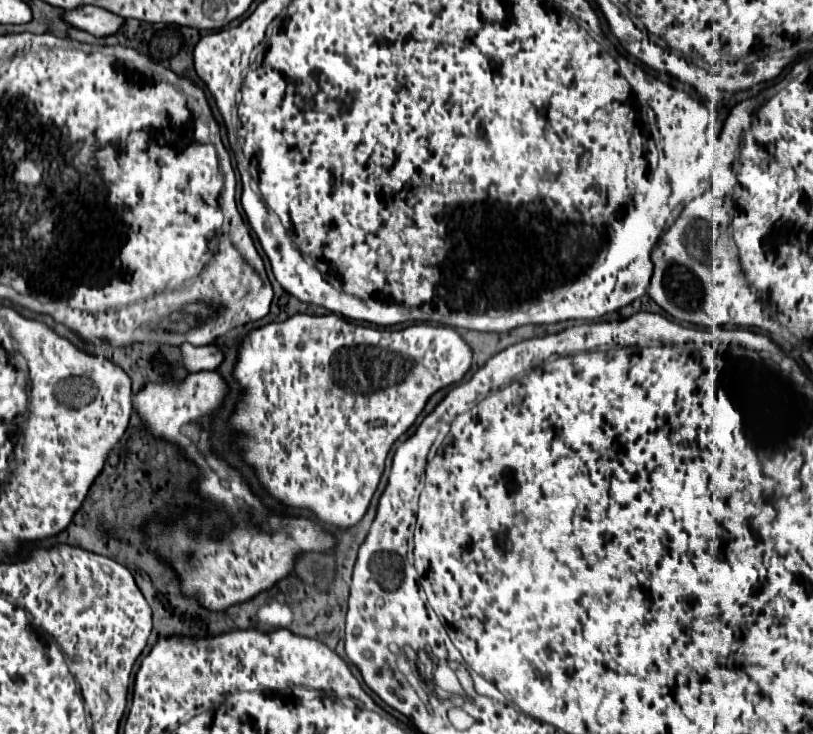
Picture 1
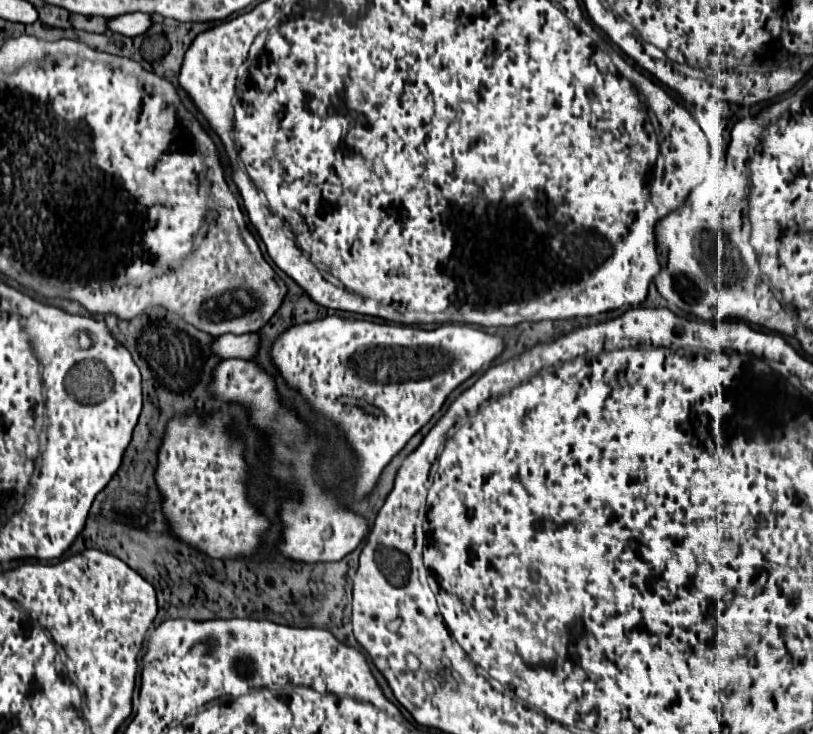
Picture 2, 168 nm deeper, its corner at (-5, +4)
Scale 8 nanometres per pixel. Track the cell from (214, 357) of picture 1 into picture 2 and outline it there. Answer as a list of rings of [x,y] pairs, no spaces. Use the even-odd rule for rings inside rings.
[[[245,333],[245,335],[221,335],[215,339],[213,349],[223,359],[239,357],[239,359],[251,359],[259,351],[259,333]]]

